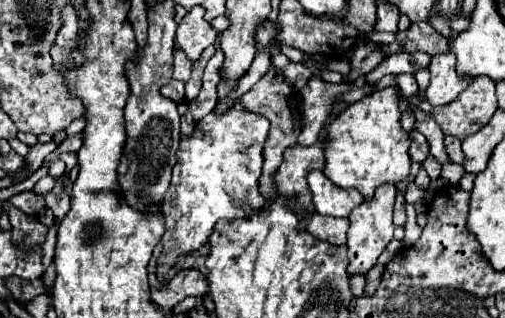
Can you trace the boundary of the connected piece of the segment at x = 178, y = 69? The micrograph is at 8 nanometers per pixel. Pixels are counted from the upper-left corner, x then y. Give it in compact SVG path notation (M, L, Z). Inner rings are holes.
M175 50L173 56L175 56L173 78L175 78L175 80L183 80L183 82L187 82L189 76L191 76L191 62L185 58L185 52L181 52L181 50Z

